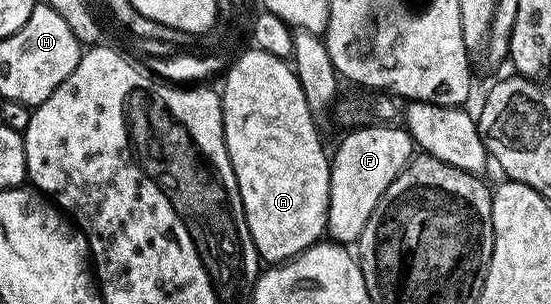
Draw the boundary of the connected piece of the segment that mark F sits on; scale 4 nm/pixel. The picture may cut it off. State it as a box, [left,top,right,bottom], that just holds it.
[328,123,415,243]

